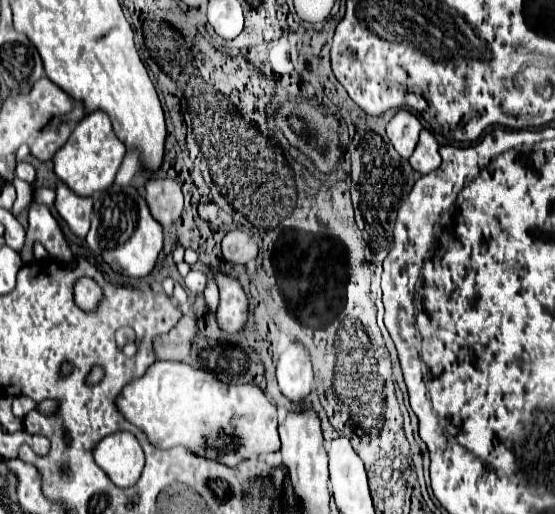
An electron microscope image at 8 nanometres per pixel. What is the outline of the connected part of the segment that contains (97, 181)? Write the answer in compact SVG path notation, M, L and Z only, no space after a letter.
M91 113L79 121L69 137L69 141L55 153L53 171L55 175L77 195L91 197L107 187L111 187L117 169L125 157L125 145L115 137L107 113Z

